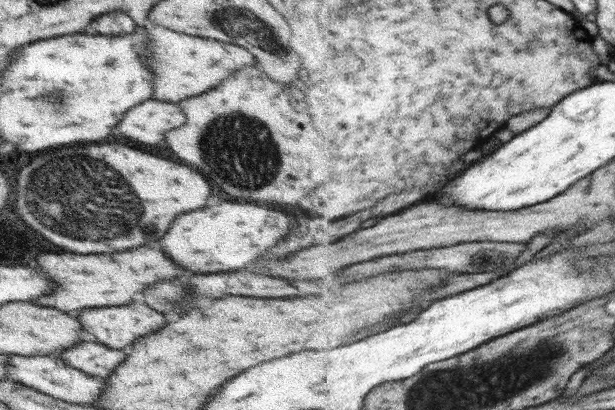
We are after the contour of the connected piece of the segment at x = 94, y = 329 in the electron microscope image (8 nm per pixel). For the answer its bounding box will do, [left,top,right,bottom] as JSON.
[78,299,165,350]

